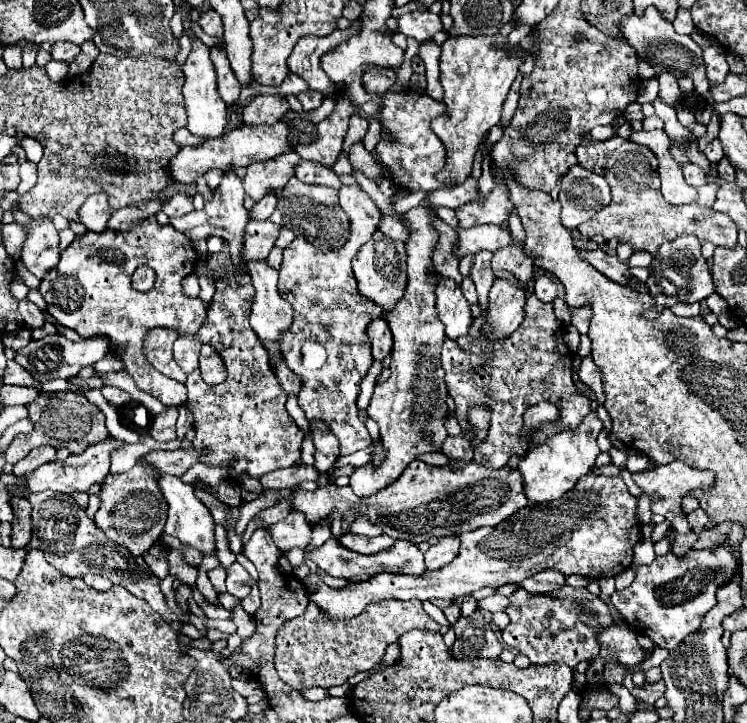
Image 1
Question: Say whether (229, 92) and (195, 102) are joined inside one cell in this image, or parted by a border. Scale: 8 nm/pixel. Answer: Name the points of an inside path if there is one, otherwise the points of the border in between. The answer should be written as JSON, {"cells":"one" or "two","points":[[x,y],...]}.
{"cells":"two","points":[[209,48],[210,59],[214,64],[217,75],[217,90],[220,92],[220,97],[227,103],[228,106]]}

